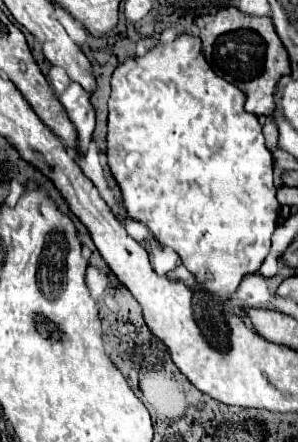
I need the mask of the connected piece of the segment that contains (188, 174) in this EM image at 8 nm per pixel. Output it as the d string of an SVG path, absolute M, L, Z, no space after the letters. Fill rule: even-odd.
M180 35L176 37L172 43L168 45L156 45L154 49L148 51L148 55L144 57L132 57L126 59L114 73L112 73L112 95L108 99L108 165L112 171L112 177L116 179L120 193L122 193L122 205L126 207L126 213L130 219L144 223L154 239L164 245L170 247L178 253L178 257L182 259L182 265L196 277L198 285L202 287L202 291L212 293L216 297L208 297L204 299L206 303L202 305L202 319L204 323L210 325L212 321L212 313L210 309L214 305L224 305L230 295L238 289L240 281L244 275L256 273L260 263L266 259L268 251L270 251L270 237L274 227L278 225L278 199L276 199L276 187L274 187L274 179L272 179L272 153L268 153L264 135L262 135L262 127L258 123L256 115L250 115L244 111L244 93L238 91L236 85L228 83L226 79L218 77L212 67L206 63L202 49L200 49L200 39L198 37L190 37L190 35Z

